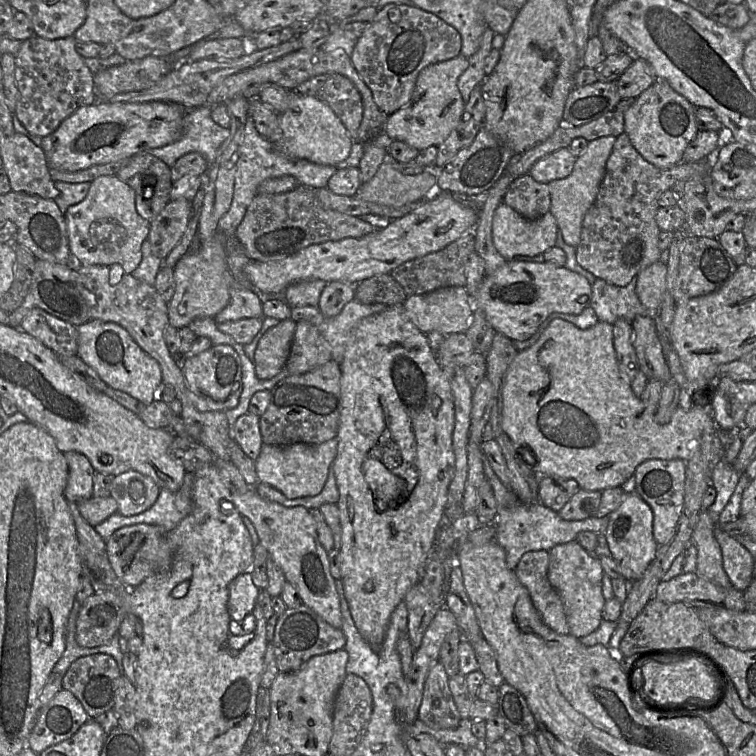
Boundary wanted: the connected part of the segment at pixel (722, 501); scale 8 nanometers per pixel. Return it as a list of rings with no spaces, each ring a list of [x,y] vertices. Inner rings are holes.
[[[725,459],[719,461],[711,476],[711,484],[716,490],[716,499],[708,509],[708,512],[716,523],[727,503],[729,502],[741,474],[734,469],[734,466],[727,463]]]

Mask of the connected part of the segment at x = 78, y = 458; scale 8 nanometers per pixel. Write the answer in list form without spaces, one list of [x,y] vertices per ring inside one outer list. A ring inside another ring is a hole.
[[[64,453],[68,463],[68,480],[64,496],[68,502],[78,503],[93,496],[93,483],[96,471],[89,459],[81,453]]]

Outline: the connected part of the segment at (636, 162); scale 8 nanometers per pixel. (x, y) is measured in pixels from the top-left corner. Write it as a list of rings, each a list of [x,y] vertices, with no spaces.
[[[627,133],[619,135],[607,160],[597,198],[583,219],[581,241],[576,247],[578,264],[610,285],[625,287],[640,271],[661,258],[658,247],[661,230],[656,213],[662,194],[677,181],[687,181],[693,175],[703,175],[709,170],[710,158],[660,169],[641,156]]]

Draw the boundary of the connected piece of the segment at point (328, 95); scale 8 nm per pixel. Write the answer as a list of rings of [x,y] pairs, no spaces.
[[[334,72],[319,74],[299,84],[295,91],[326,103],[356,141],[363,104],[360,92],[349,78]]]

